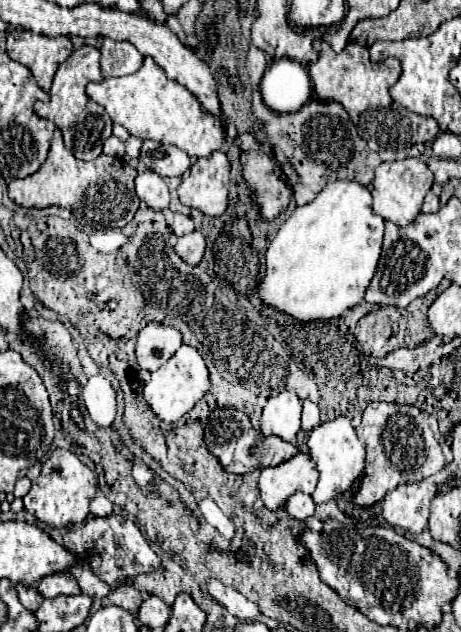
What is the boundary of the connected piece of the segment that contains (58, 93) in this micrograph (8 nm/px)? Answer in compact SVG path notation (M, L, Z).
M80 47L76 51L72 51L72 55L58 67L52 87L50 87L50 101L42 103L38 101L34 111L38 117L42 119L50 119L64 135L64 143L66 147L74 153L76 159L80 161L90 161L96 159L102 153L102 143L104 137L108 139L112 133L112 121L106 115L106 111L90 101L86 97L86 83L90 81L102 81L102 73L100 73L100 51L96 47Z

